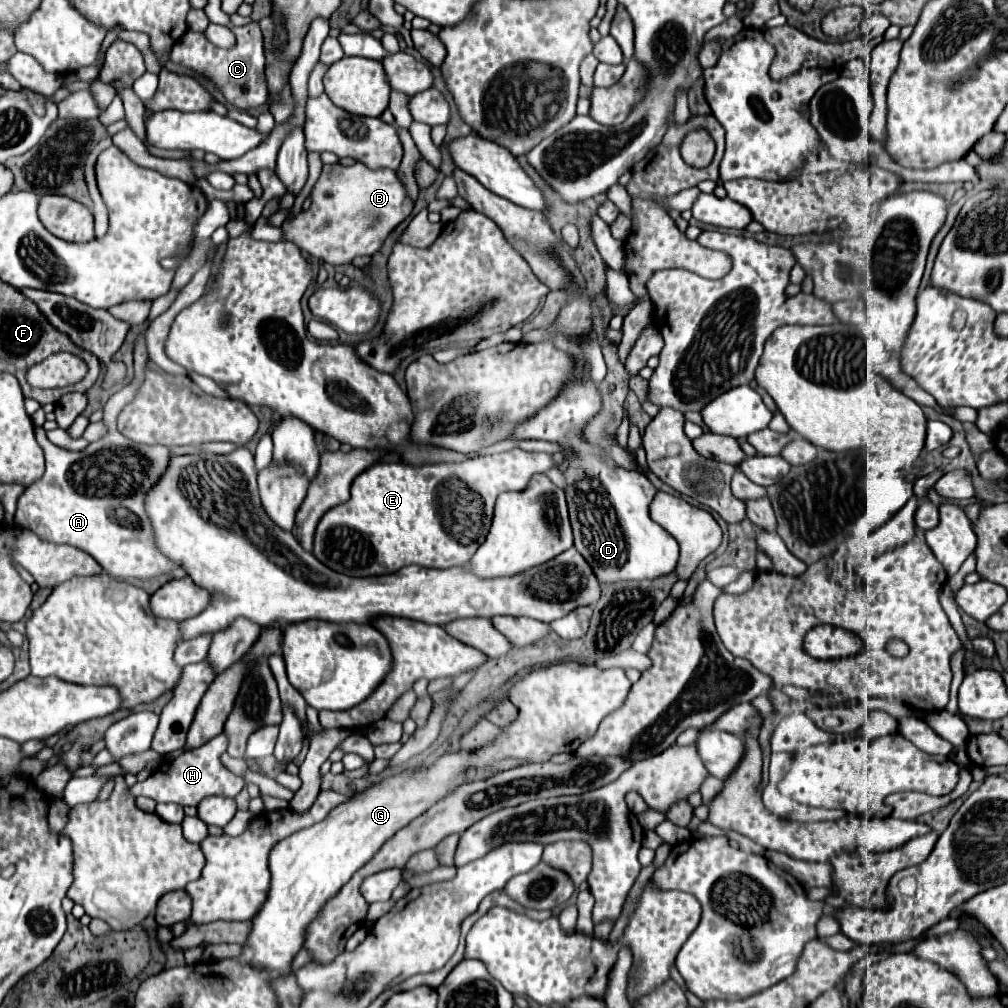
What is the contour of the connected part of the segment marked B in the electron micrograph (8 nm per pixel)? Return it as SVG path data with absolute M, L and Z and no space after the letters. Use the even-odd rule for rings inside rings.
M355 162L353 166L341 166L341 164L323 166L321 176L311 190L311 198L313 198L313 204L309 206L309 210L301 211L297 215L297 220L286 219L283 222L283 240L295 242L307 254L311 254L327 264L333 264L333 266L345 266L345 264L351 264L353 258L357 258L357 256L373 256L375 252L379 252L385 238L413 210L413 204L407 198L407 192L393 170L373 172L359 162Z

